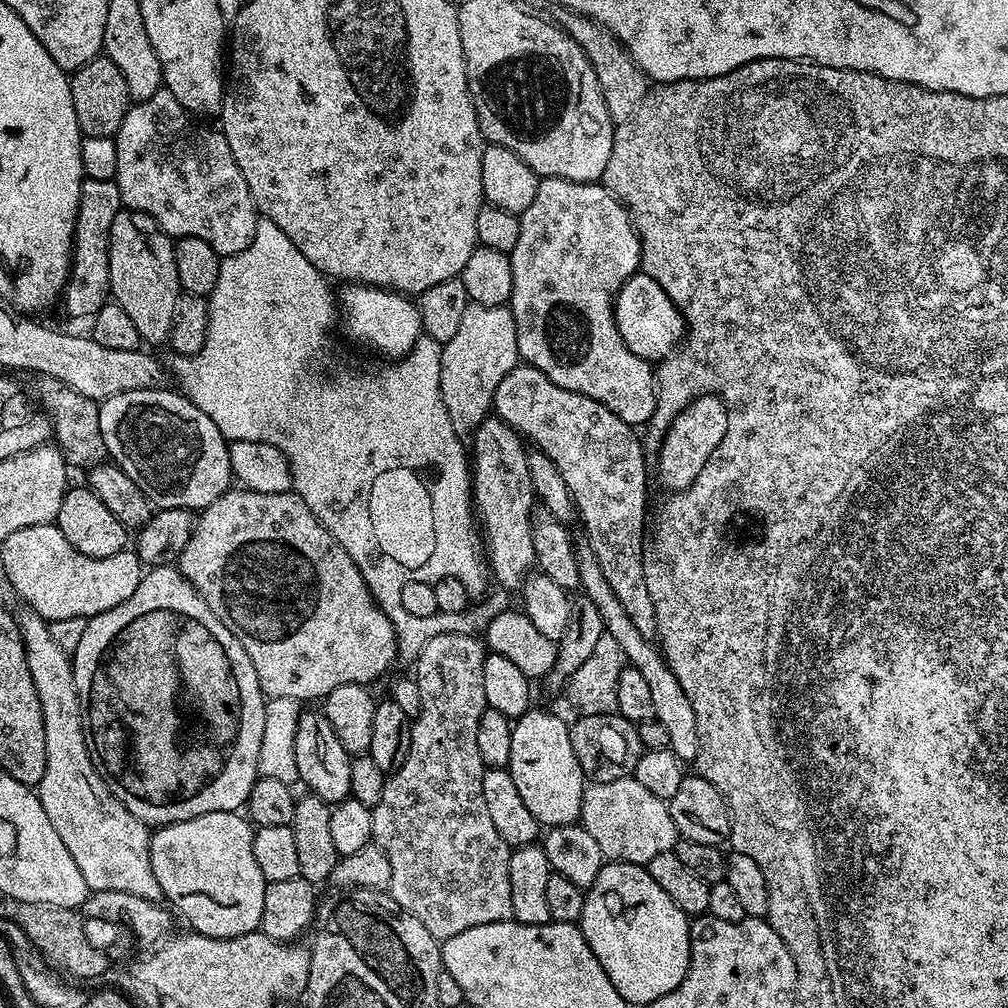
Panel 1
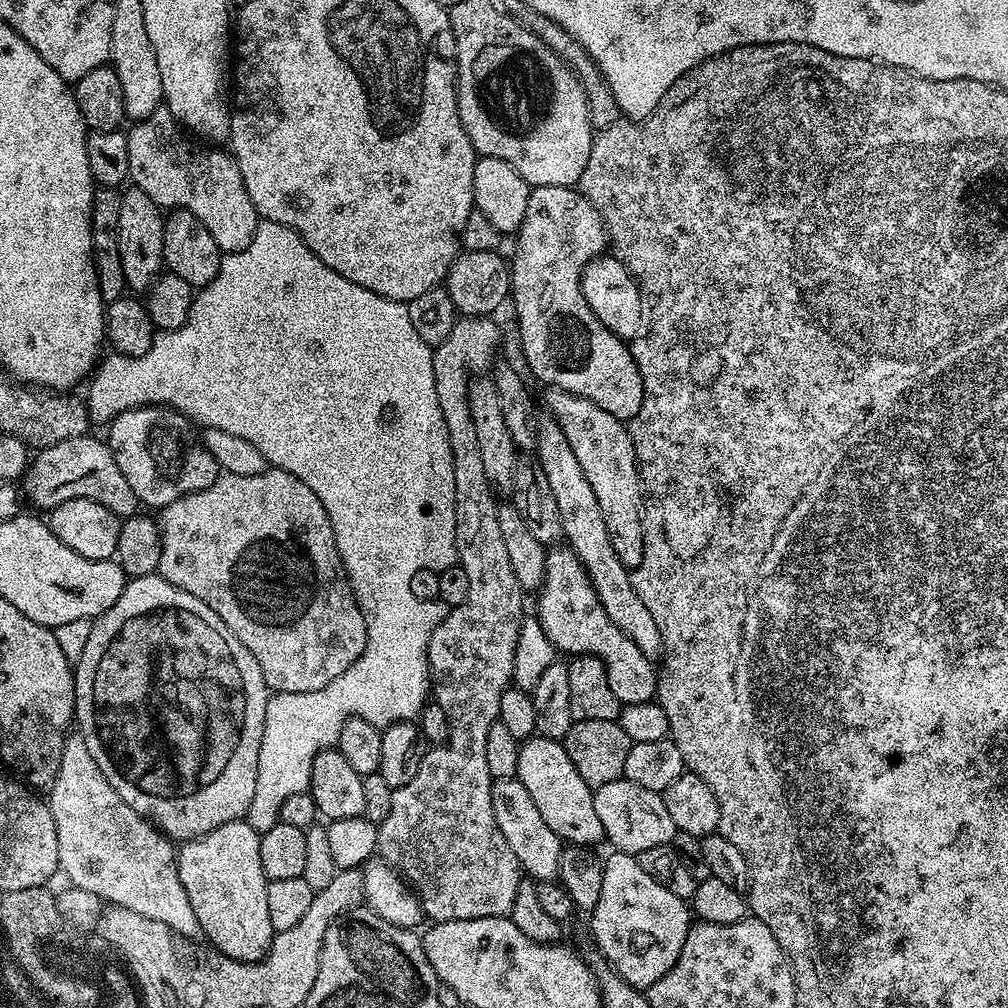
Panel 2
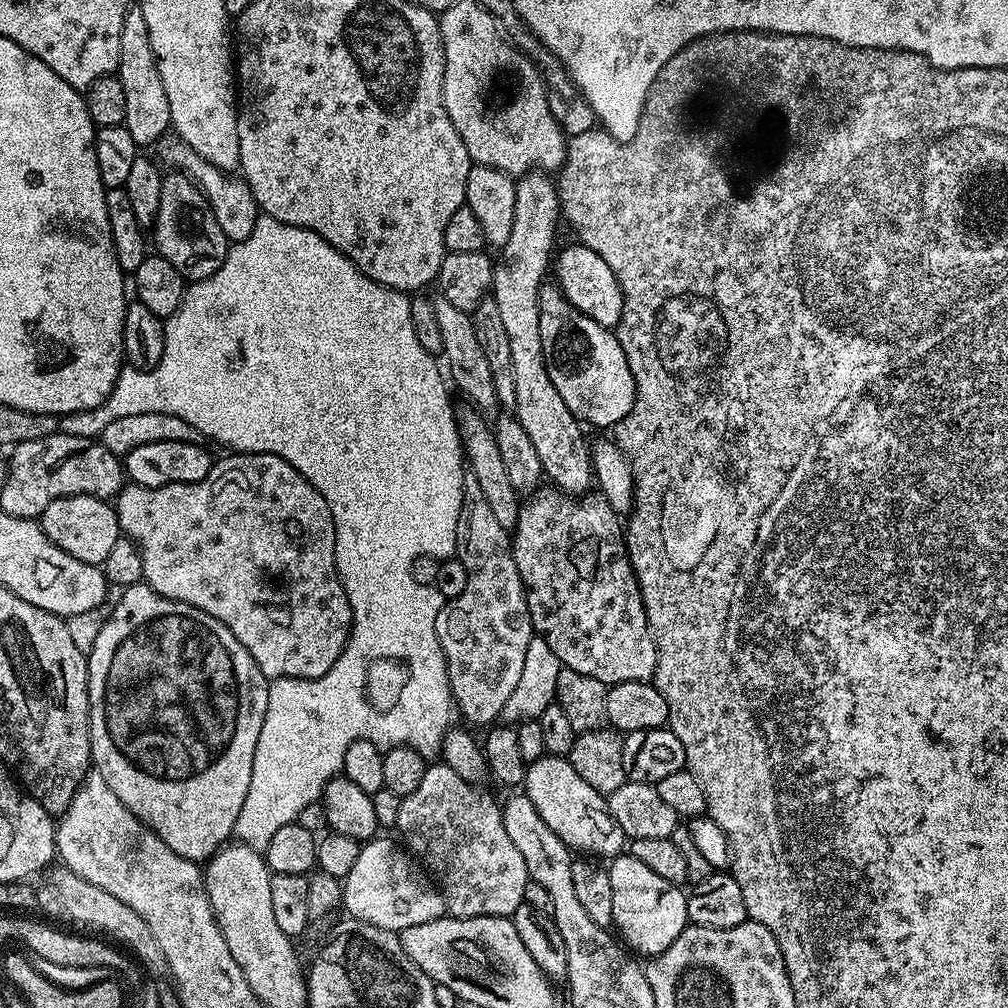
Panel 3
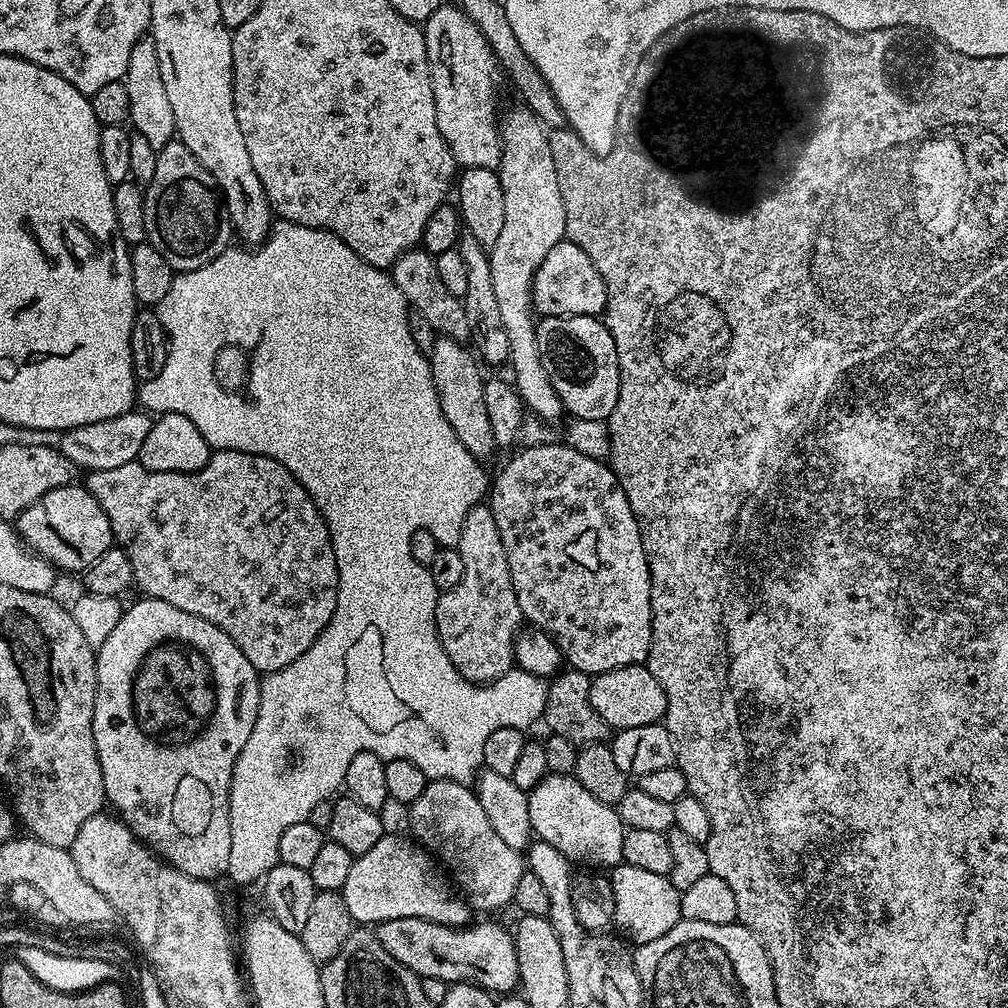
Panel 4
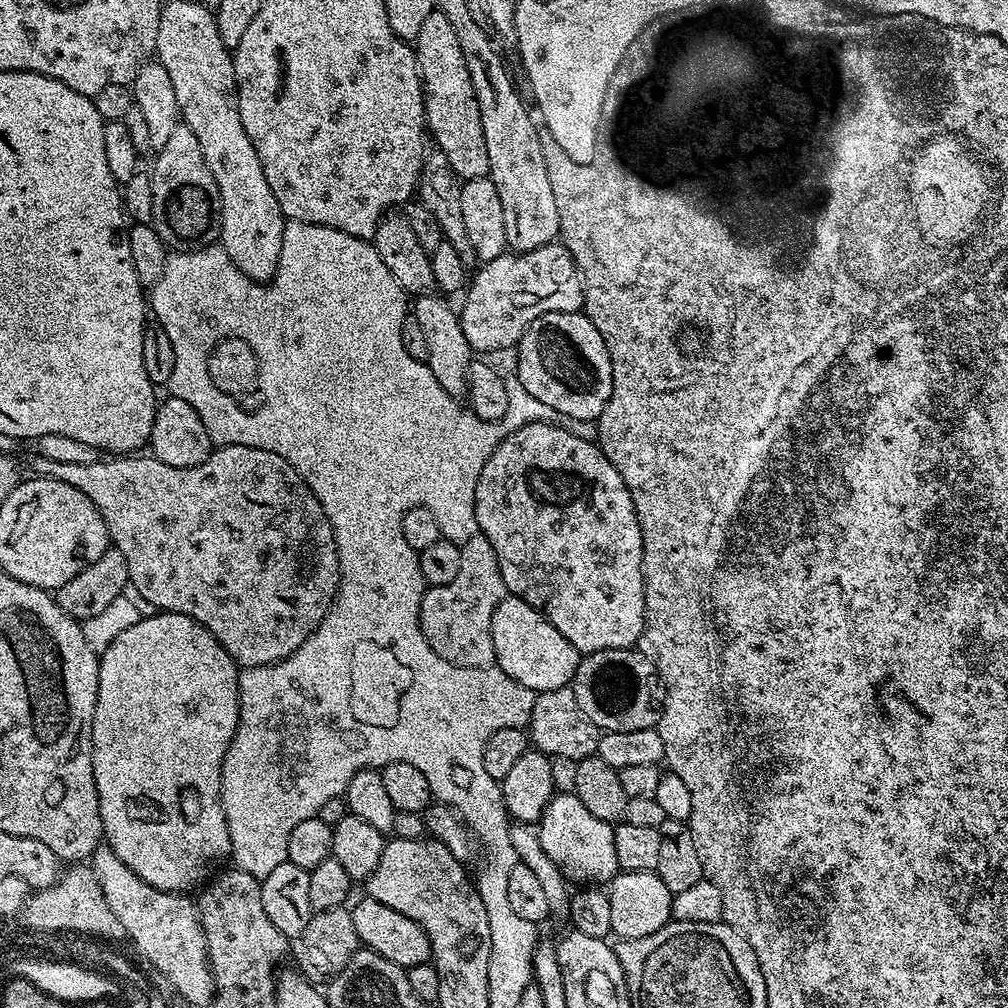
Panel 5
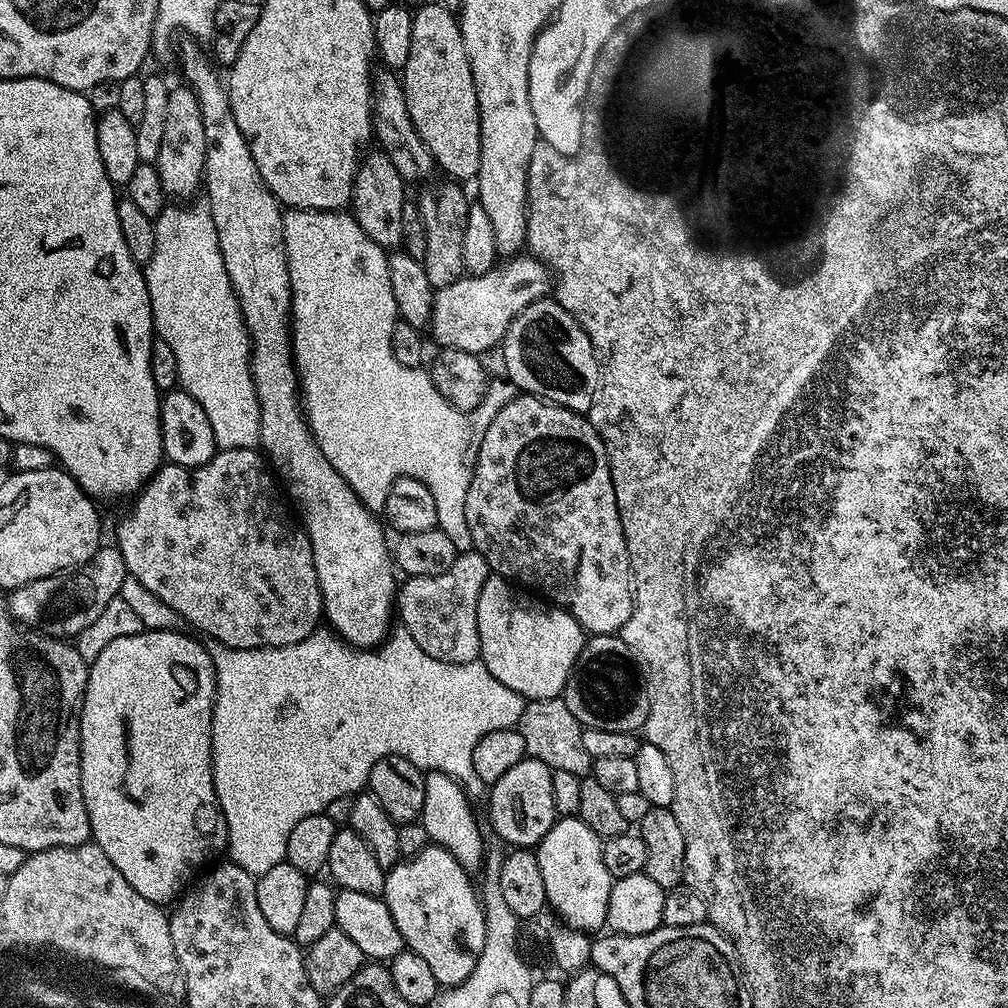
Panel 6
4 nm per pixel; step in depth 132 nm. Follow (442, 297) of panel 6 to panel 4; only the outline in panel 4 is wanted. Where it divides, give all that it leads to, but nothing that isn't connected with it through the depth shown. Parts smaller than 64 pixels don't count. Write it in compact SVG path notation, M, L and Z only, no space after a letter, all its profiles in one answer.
M567 238L560 240L558 246L554 246L554 250L550 250L550 254L546 254L546 258L542 262L542 266L538 266L538 270L534 274L534 282L532 283L532 307L537 317L546 316L595 316L599 317L604 312L604 307L608 301L608 288L602 282L602 274L598 274L598 270L594 266L594 262L590 262L590 258L586 254L586 250L582 246L578 246L575 240Z

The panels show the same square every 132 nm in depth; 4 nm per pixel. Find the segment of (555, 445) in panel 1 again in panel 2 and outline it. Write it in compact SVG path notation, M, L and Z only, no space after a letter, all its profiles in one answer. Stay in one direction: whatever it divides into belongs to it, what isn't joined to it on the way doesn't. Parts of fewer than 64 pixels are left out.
M549 387L545 392L548 392L544 400L552 411L549 412L551 419L555 420L562 434L566 434L566 442L570 442L570 450L574 450L578 463L582 465L582 474L586 474L586 482L590 482L594 498L598 498L614 554L618 554L629 570L635 570L642 562L646 543L646 496L642 491L640 467L636 464L637 454L627 423L614 418L614 414L606 414L602 406L563 392L561 388Z

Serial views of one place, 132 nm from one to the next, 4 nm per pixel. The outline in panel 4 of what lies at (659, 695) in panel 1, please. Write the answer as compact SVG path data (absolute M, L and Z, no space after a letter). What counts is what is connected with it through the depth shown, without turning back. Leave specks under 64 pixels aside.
M515 106L508 113L501 115L498 120L500 129L500 181L502 182L502 199L506 205L506 218L502 221L502 230L498 233L498 242L488 253L490 258L490 275L494 281L494 294L498 297L498 311L502 314L502 326L506 330L506 339L510 341L507 363L512 364L512 376L516 392L522 398L525 409L533 417L545 422L553 422L559 416L565 415L564 404L558 398L550 378L546 378L546 369L542 366L542 358L538 354L538 338L534 323L534 309L532 307L532 283L538 266L558 246L560 240L565 239L566 210L562 202L562 190L558 190L559 169L554 166L554 158L550 150L553 141L548 141L549 133L540 119L532 111L523 106Z

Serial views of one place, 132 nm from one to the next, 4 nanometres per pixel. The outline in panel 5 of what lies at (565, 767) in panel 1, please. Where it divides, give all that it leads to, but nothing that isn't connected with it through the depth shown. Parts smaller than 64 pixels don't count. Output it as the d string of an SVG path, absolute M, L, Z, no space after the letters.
M575 794L553 795L538 822L542 850L554 862L564 879L577 880L580 886L604 886L620 871L618 858L614 855L613 825L594 818Z

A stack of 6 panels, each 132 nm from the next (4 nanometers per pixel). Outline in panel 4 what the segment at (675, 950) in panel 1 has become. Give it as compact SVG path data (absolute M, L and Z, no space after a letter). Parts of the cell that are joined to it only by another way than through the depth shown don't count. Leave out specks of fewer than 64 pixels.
M621 862L611 869L610 879L614 886L615 927L620 927L625 932L623 935L633 945L639 946L646 942L654 942L654 938L662 938L666 930L670 930L681 920L681 893L668 881L667 876L649 874L646 870L638 870L638 866Z

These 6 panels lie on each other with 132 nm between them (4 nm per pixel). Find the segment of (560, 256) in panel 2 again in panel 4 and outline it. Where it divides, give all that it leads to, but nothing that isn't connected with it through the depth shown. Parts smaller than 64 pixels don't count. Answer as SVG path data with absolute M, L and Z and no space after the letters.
M546 316L536 324L538 354L569 417L607 421L620 397L618 350L603 319L595 316Z

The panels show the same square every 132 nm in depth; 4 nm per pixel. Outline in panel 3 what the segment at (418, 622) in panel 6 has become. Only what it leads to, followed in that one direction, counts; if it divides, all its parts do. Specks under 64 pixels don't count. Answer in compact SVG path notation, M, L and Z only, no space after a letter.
M471 474L465 475L464 478L464 497L462 498L462 510L458 514L458 526L454 537L455 559L462 562L462 566L466 568L466 590L462 590L462 594L458 594L458 598L453 600L445 600L442 610L438 610L438 622L436 623L436 633L438 634L438 642L442 646L444 656L446 657L446 670L448 671L448 681L450 682L450 690L455 707L469 720L472 724L484 724L488 726L493 723L495 716L499 717L506 706L506 698L510 698L510 694L514 694L514 686L518 686L518 678L522 678L522 666L526 664L526 650L530 646L532 637L532 623L530 622L530 614L528 613L528 603L524 597L524 587L522 586L522 578L518 574L518 566L514 566L514 554L512 553L512 541L510 539L509 529L502 527L494 518L486 498L482 498L482 490L478 486L477 480Z

